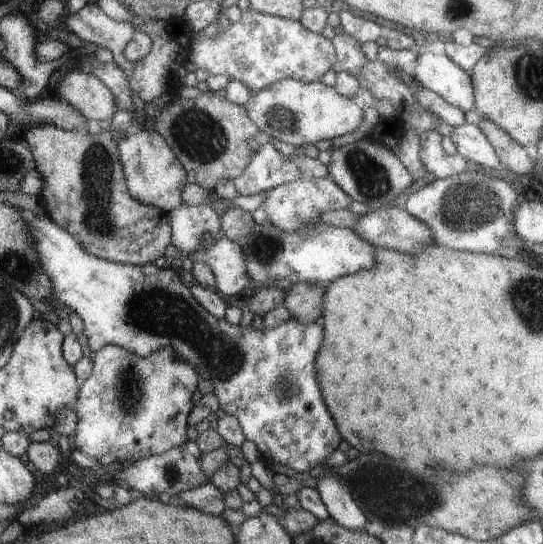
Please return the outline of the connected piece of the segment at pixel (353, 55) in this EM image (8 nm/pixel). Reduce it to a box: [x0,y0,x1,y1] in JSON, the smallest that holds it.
[331,31,367,77]

